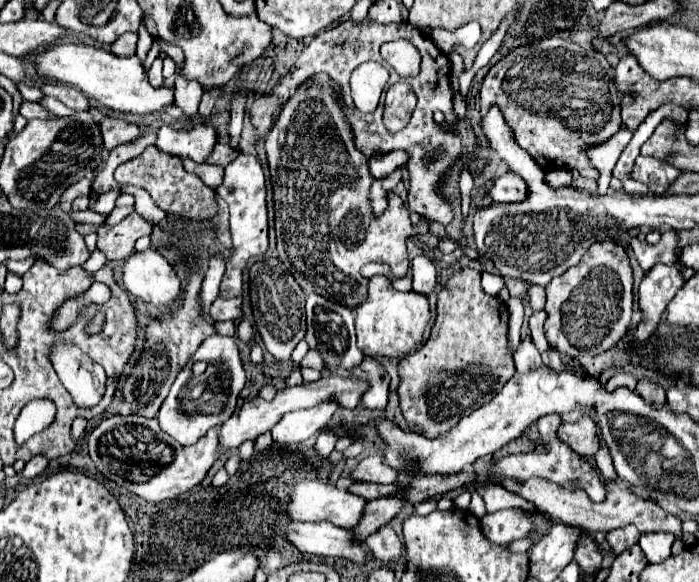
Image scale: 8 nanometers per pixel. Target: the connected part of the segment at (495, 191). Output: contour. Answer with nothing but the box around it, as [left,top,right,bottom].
[486,172,527,202]

